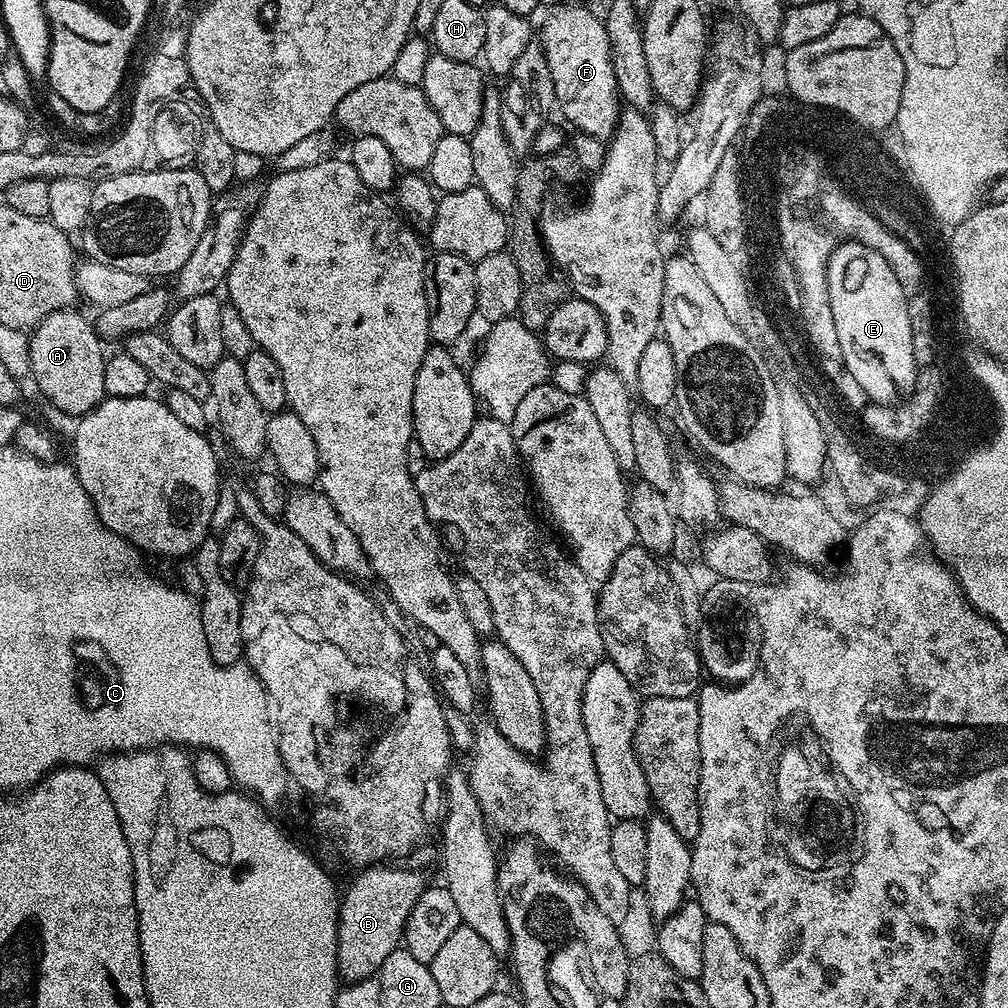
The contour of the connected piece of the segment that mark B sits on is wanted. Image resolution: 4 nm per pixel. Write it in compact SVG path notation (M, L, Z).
M376 866L369 876L360 876L338 900L336 918L336 971L345 981L377 975L395 948L401 947L404 927L418 898L426 887L424 876L416 868Z

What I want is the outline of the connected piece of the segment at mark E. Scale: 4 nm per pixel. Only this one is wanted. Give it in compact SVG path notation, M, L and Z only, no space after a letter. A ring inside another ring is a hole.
M842 243L833 251L828 264L830 311L834 314L834 327L841 346L842 367L852 375L851 382L865 391L879 404L891 405L897 399L896 388L911 389L917 383L917 364L914 342L911 340L910 316L907 314L907 299L903 296L901 283L891 270L886 259L876 250L864 244Z

